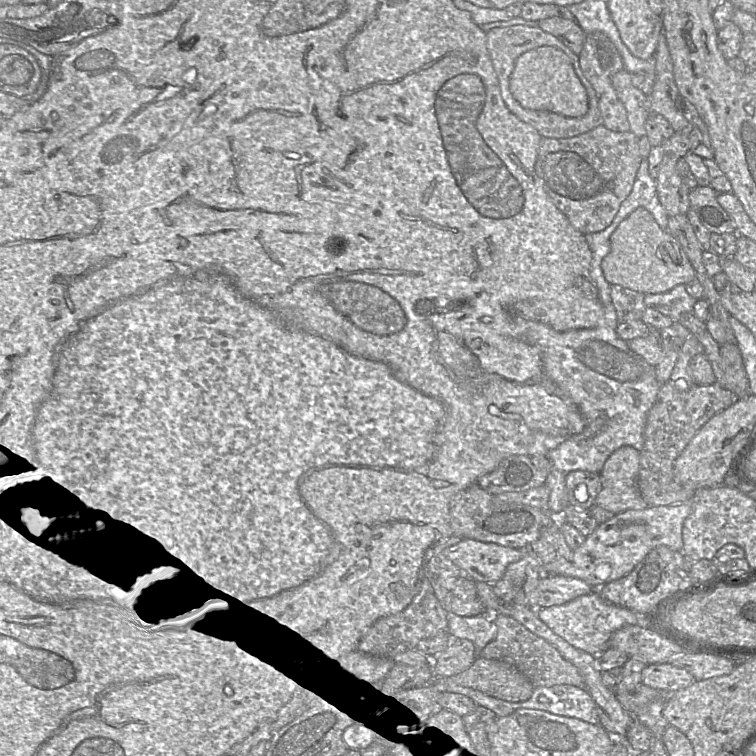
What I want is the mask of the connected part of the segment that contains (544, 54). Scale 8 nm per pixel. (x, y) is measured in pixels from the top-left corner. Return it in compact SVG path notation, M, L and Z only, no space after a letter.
M541 46L520 55L511 73L509 87L515 100L525 109L549 111L569 118L579 118L588 112L586 89L569 57L555 47Z

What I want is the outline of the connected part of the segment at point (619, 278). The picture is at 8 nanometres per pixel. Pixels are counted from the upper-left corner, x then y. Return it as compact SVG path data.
M639 207L629 214L610 236L610 251L601 261L601 269L610 285L619 285L643 294L664 293L695 279L695 271L680 243L662 229L650 212Z

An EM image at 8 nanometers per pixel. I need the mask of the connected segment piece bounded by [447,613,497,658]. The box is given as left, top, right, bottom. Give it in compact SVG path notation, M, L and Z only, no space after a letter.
M448 613L447 624L447 634L450 638L467 639L473 643L476 658L497 635L497 626L487 613L477 616Z

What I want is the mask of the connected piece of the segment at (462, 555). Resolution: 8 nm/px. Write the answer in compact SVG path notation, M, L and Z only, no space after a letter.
M462 539L447 550L446 556L473 581L494 584L504 575L507 566L519 561L523 554L523 549Z

